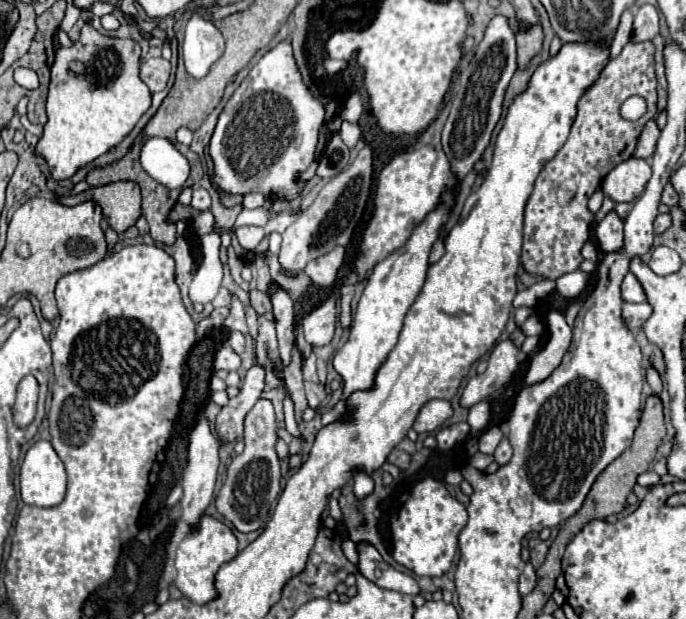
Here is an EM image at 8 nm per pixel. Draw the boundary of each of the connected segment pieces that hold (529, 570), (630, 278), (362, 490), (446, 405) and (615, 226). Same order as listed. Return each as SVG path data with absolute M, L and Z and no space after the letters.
M525 564L525 570L523 570L521 578L519 578L519 592L521 592L521 596L529 594L535 588L535 580L537 580L537 576L535 576L533 566Z
M629 272L621 284L621 294L623 294L623 300L625 302L643 302L645 300L645 294L643 294L643 288L639 284L639 280Z
M355 472L353 476L353 490L357 498L365 498L373 490L373 478L367 476L365 472Z
M429 400L421 412L417 414L415 418L415 424L413 424L413 430L423 434L423 432L437 432L447 418L453 416L453 406L451 402L447 400Z
M609 212L595 228L595 236L605 254L619 252L623 248L623 220L615 212Z

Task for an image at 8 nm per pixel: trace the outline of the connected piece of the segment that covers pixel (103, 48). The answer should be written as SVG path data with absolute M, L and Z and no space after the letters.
M91 24L81 28L81 38L71 48L55 54L47 124L35 146L35 154L47 160L55 180L69 178L77 168L119 144L151 106L149 88L139 80L139 54L141 48L135 40L101 36Z

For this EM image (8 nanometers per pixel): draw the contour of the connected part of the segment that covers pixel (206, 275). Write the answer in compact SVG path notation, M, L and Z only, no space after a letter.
M217 232L207 234L201 238L201 248L203 248L203 262L199 264L189 298L191 302L201 302L207 304L216 297L223 279L223 264L220 260L221 239Z

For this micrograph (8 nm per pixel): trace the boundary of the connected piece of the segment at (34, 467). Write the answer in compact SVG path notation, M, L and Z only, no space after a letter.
M35 442L21 464L21 500L31 506L57 506L65 496L65 466L51 442Z

